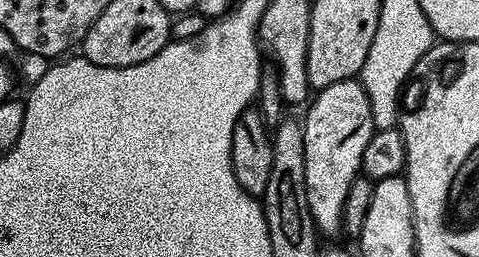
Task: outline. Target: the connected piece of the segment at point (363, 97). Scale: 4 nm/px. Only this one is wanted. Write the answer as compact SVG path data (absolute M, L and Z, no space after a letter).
M353 78L322 88L306 104L305 110L307 116L301 119L301 126L305 137L305 185L309 209L316 232L324 236L339 235L345 197L349 187L361 175L365 145L369 145L377 130L373 109L362 82Z

